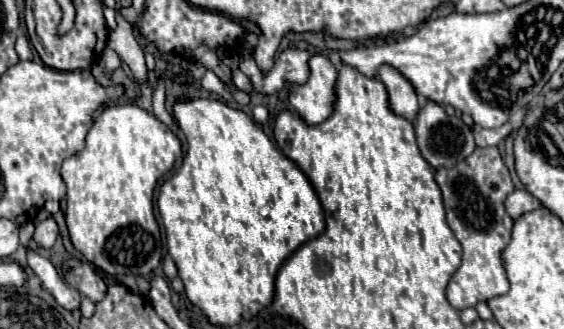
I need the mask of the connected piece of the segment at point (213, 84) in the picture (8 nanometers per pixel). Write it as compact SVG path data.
M207 70L200 81L201 87L210 92L217 93L221 96L226 102L232 101L232 96L230 92L225 88L223 82L216 76L216 74Z

